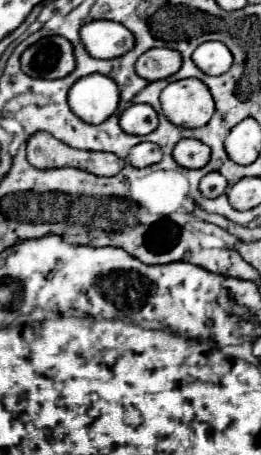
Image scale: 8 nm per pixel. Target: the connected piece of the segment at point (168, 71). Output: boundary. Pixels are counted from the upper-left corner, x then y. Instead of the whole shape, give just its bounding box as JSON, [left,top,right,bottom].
[137,49,181,81]

